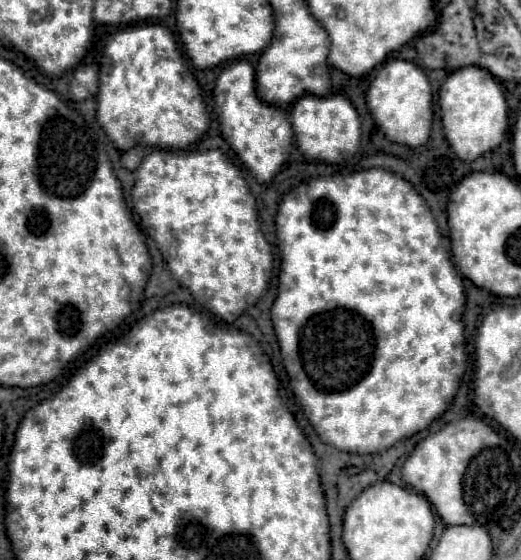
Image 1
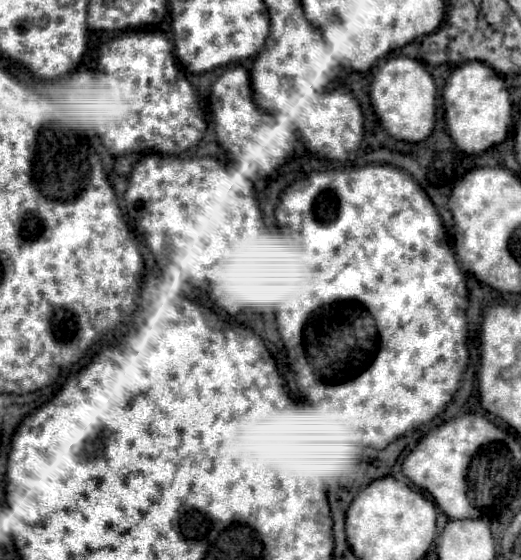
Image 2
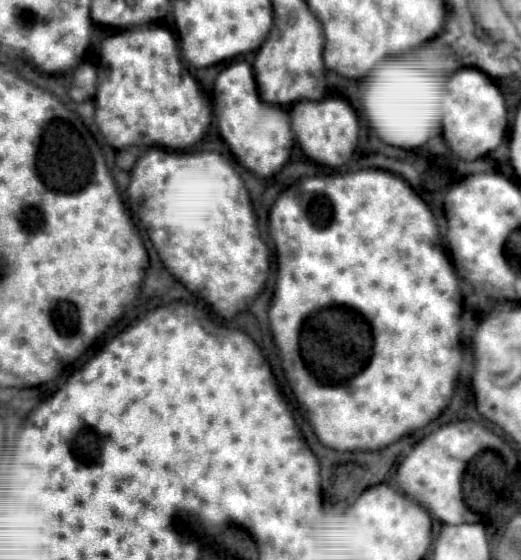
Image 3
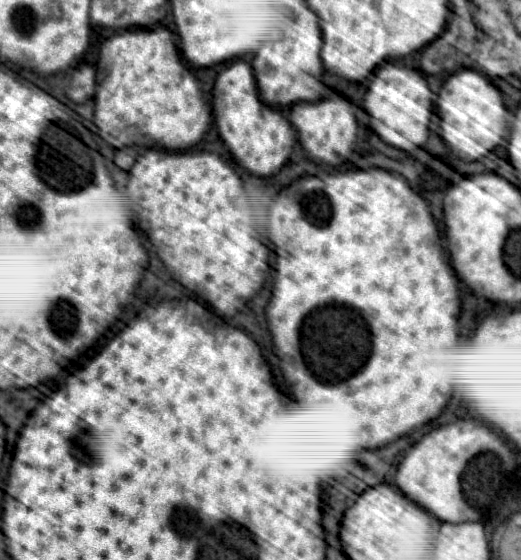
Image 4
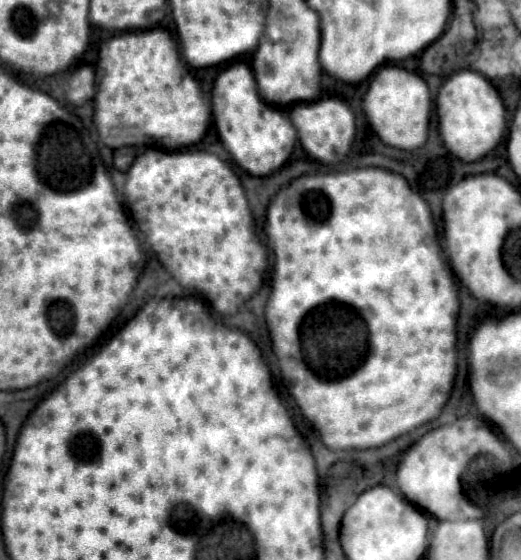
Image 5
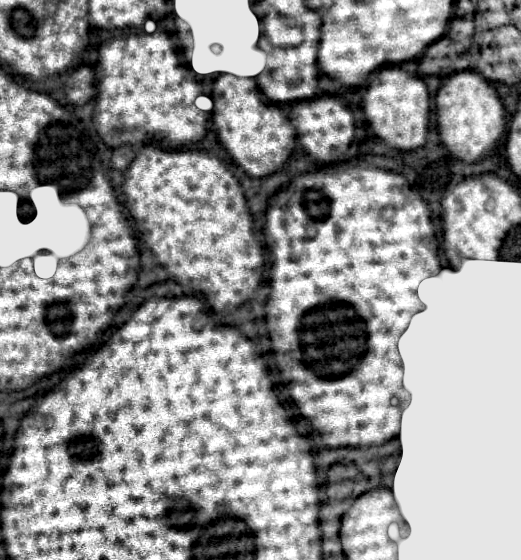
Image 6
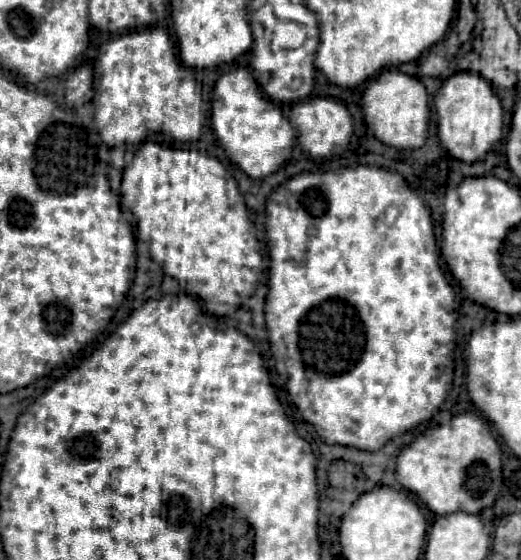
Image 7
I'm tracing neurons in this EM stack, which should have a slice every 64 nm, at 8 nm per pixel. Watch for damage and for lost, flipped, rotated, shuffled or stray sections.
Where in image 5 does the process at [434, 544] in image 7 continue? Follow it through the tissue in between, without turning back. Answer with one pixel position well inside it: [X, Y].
[459, 553]

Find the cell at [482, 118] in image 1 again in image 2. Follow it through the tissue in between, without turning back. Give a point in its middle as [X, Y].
[478, 110]

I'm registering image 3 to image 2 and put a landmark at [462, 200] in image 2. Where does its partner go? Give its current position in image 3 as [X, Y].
[458, 206]

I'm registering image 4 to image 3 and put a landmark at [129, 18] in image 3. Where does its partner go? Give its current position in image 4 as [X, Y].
[129, 18]

